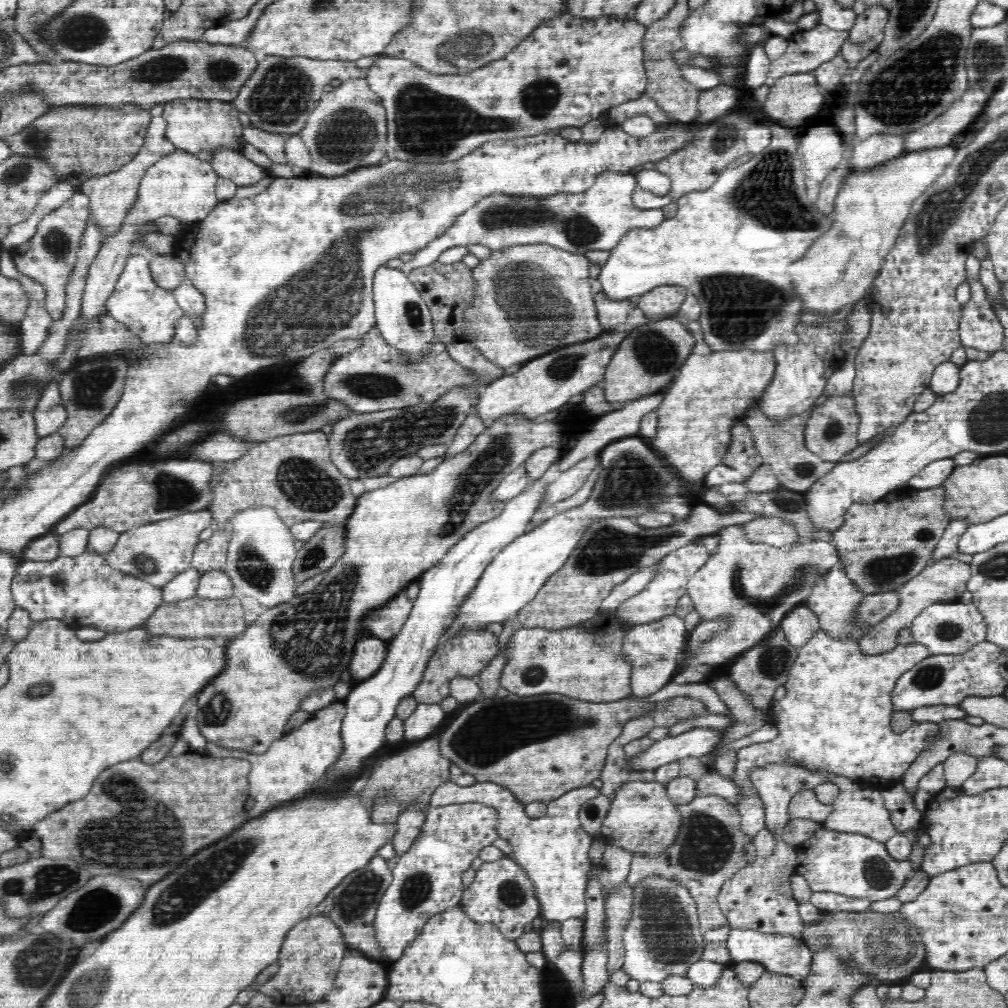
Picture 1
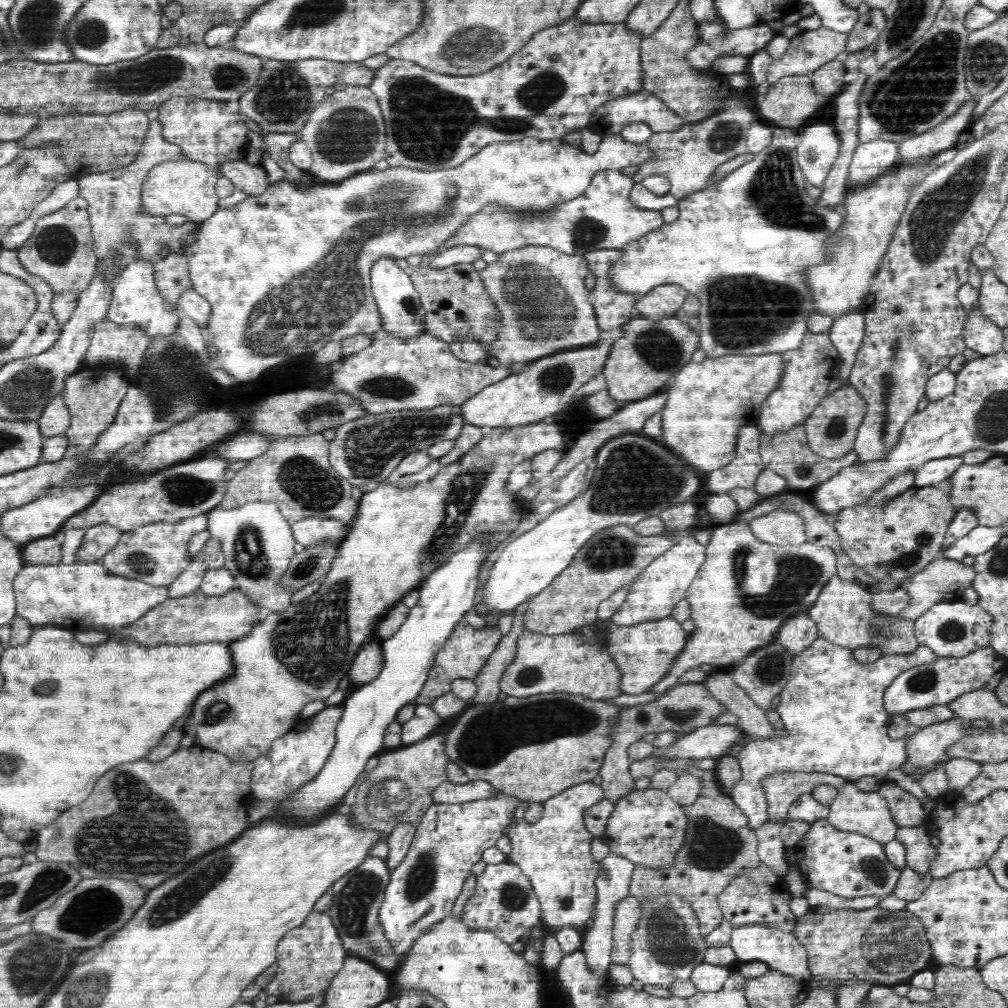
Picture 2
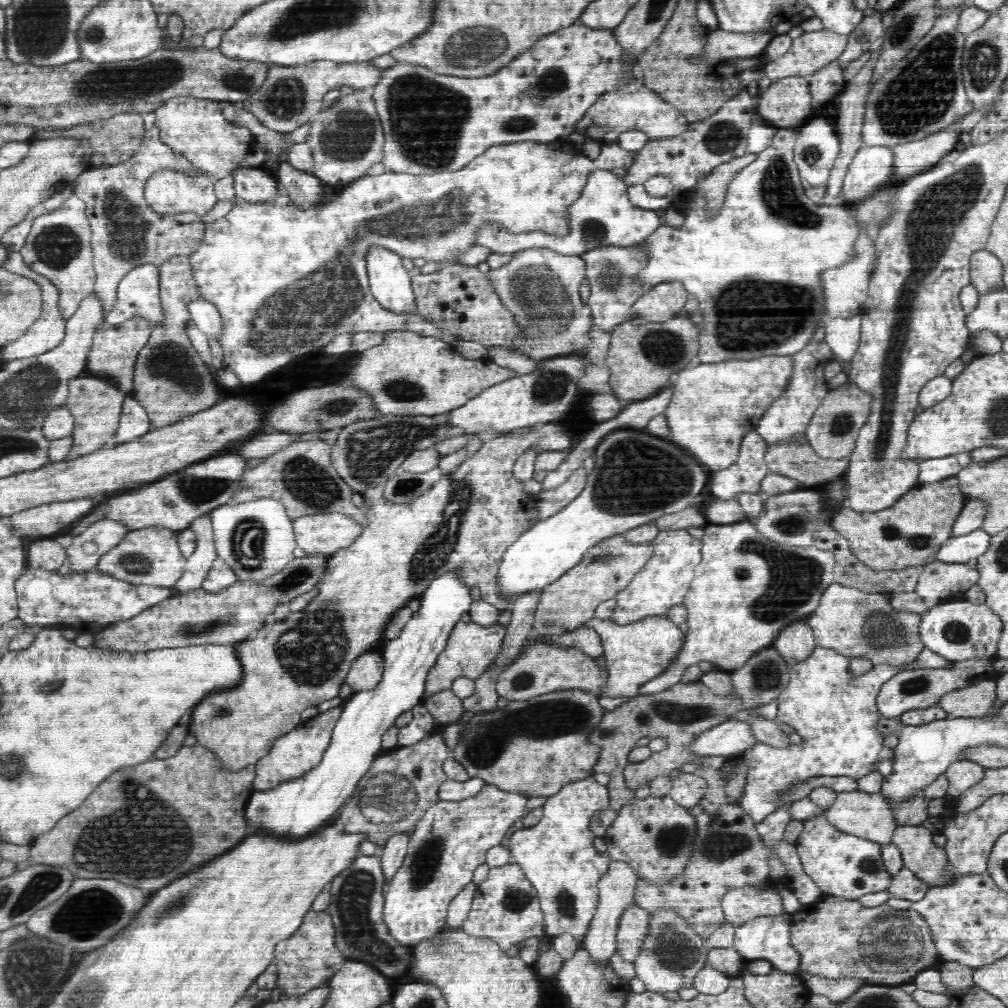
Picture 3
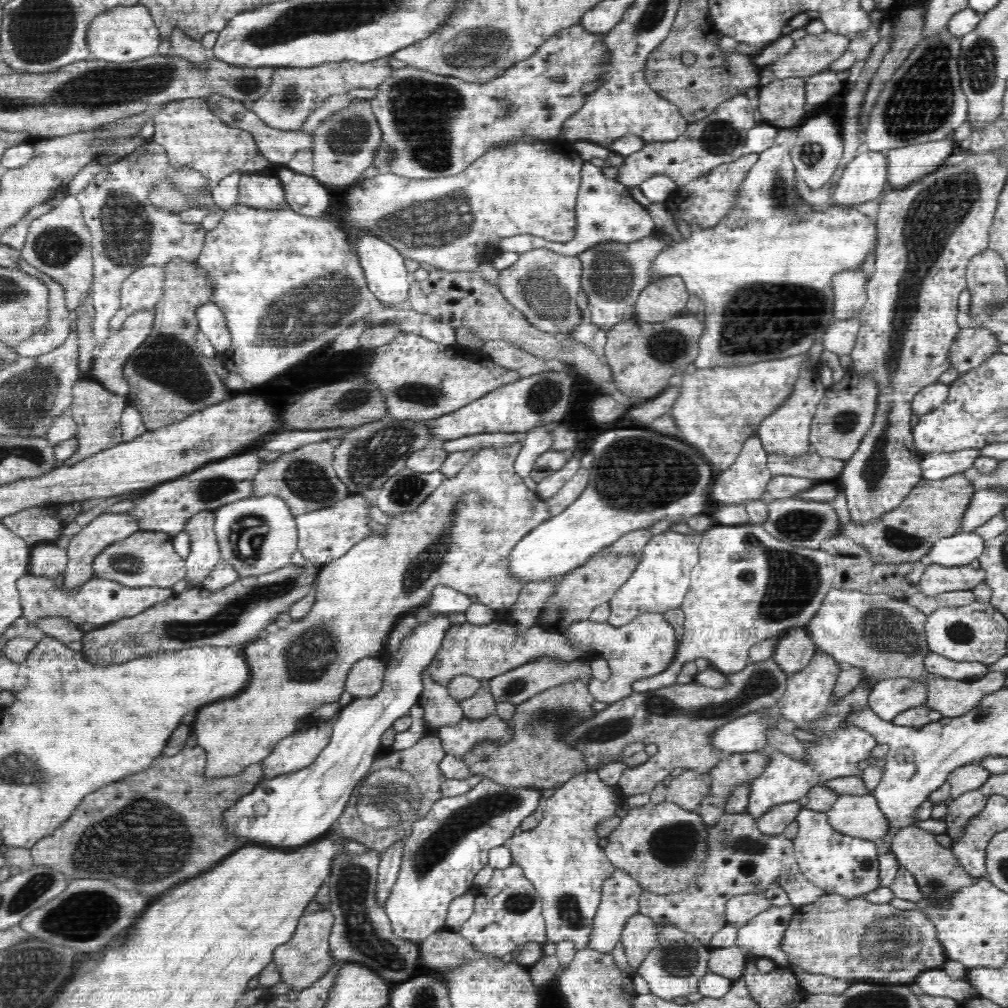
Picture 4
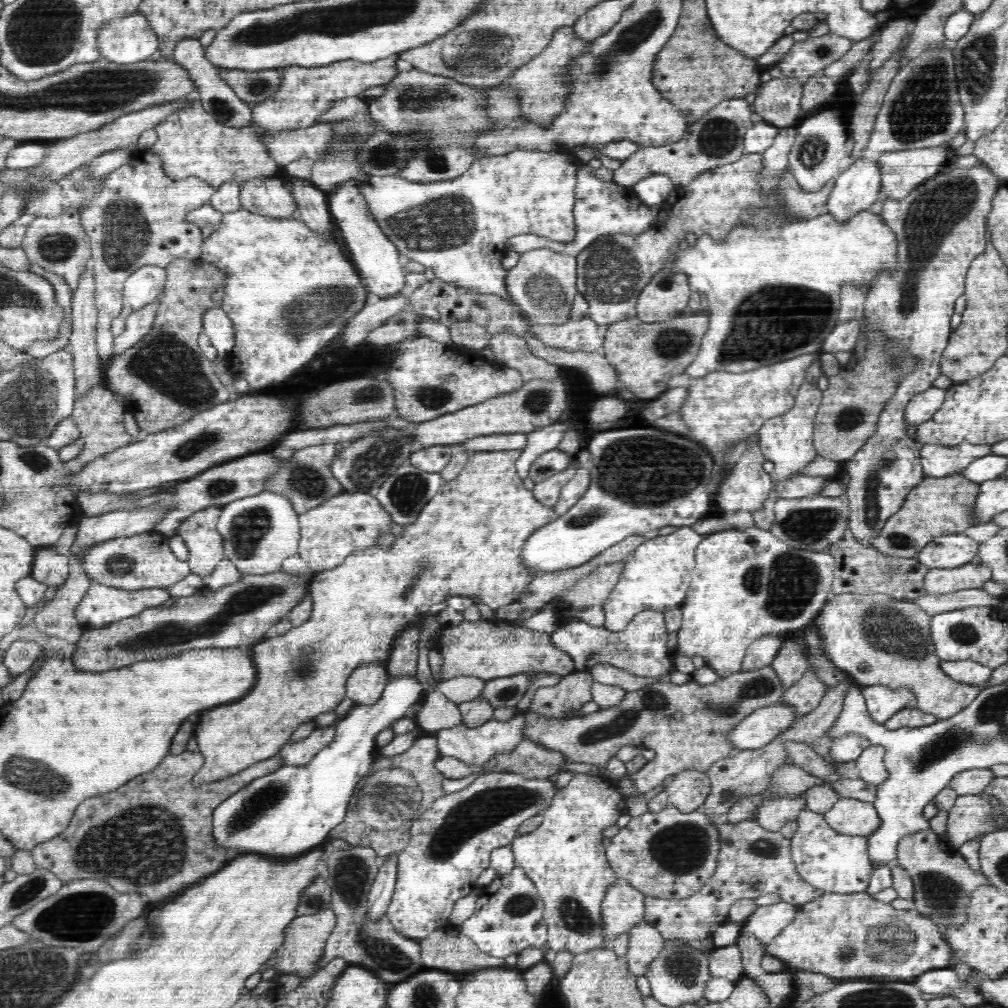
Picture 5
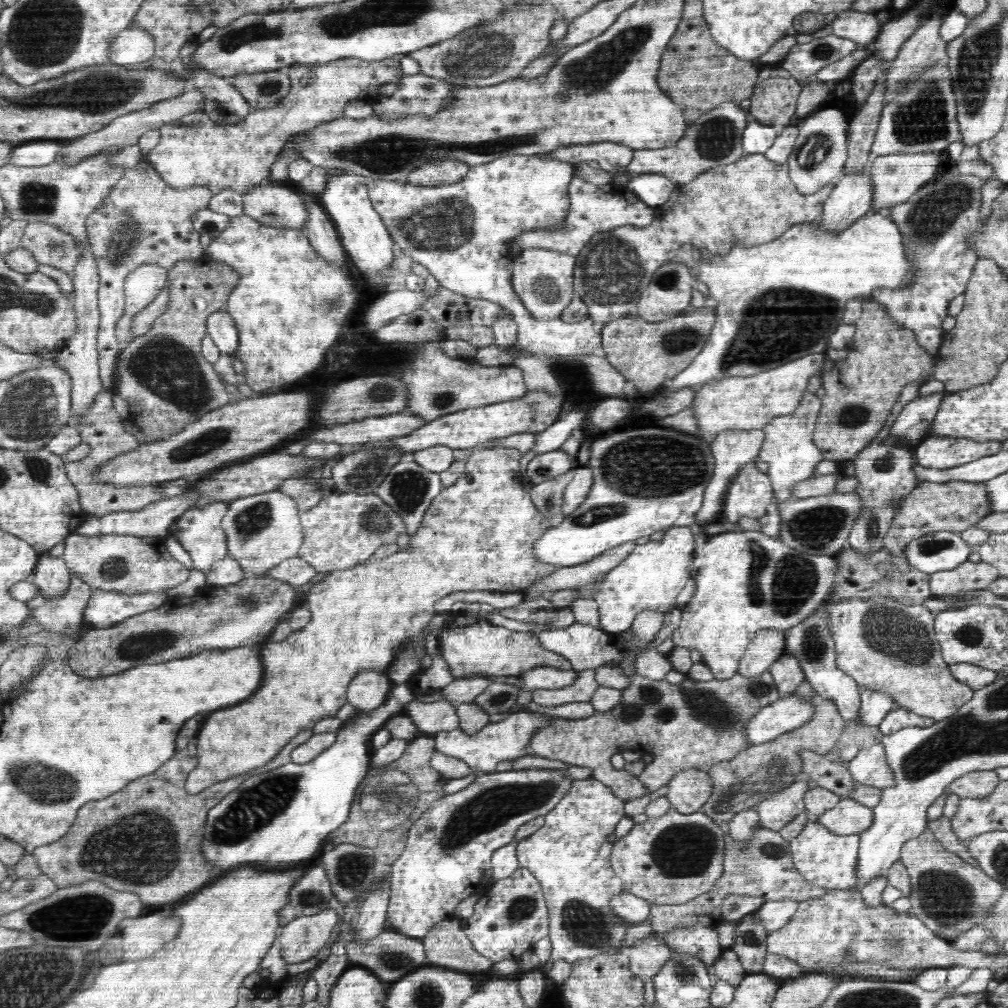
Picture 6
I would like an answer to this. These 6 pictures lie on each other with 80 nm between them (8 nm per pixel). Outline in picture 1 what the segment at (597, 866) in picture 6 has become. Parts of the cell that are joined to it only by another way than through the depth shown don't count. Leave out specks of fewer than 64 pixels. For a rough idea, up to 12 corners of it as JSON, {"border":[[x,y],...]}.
{"border":[[494,782],[436,788],[428,807],[476,802],[535,885],[547,922],[585,918],[591,785],[540,818]]}

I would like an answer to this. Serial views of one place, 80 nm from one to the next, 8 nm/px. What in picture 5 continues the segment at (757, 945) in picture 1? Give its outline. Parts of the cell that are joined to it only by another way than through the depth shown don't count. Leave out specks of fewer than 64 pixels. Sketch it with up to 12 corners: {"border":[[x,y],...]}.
{"border":[[783,901],[760,906],[741,932],[767,944],[794,920],[797,907]]}

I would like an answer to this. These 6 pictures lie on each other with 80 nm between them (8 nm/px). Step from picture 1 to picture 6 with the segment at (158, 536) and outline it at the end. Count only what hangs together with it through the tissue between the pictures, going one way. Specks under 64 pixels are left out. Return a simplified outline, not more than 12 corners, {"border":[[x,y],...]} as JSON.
{"border":[[65,538],[61,557],[93,589],[166,592],[190,570],[164,539]]}

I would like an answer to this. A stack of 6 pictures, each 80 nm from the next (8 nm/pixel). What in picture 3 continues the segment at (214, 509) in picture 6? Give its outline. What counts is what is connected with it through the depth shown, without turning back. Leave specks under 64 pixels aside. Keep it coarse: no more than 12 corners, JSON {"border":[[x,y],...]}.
{"border":[[210,515],[189,524],[196,546],[173,594],[199,589],[218,559]]}

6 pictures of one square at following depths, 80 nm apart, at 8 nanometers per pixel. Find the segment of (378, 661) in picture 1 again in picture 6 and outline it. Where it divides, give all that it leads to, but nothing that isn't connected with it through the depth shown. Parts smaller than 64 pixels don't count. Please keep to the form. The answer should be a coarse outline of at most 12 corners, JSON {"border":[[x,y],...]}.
{"border":[[364,670],[348,684],[347,702],[358,711],[386,702],[386,673]]}

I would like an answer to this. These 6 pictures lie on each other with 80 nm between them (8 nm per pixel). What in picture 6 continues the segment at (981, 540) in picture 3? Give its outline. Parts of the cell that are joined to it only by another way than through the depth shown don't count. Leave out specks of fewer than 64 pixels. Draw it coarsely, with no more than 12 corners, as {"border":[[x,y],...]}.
{"border":[[957,532],[908,542],[902,556],[925,574],[968,561],[970,545]]}

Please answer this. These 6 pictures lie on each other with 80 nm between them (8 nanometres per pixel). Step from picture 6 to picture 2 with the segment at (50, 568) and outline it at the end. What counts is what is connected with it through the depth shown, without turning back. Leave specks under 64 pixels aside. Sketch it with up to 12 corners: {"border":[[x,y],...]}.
{"border":[[62,530],[22,547],[25,564],[61,562]]}

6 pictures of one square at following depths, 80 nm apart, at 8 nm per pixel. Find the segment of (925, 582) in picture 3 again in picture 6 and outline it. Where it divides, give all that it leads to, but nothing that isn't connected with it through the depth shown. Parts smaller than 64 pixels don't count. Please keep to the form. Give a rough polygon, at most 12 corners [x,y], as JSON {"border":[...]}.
{"border":[[967,561],[930,575],[932,594],[977,591],[997,578],[994,566]]}

